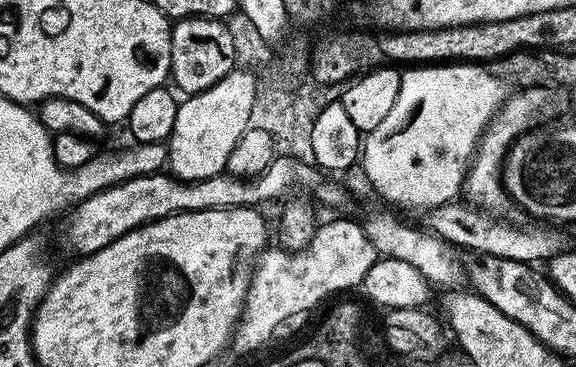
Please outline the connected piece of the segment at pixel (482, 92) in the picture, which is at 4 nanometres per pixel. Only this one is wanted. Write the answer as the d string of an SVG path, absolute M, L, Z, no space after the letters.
M448 61L443 65L416 65L405 70L400 76L400 88L398 89L398 101L390 108L390 114L385 117L378 129L367 132L362 139L362 170L368 177L371 190L377 191L388 203L397 203L400 207L424 207L431 209L441 207L444 203L451 203L457 198L464 185L464 176L468 173L468 165L476 154L476 145L480 141L480 135L486 129L486 125L496 115L496 110L503 105L506 98L505 84L494 78L487 66L477 65L471 61Z

